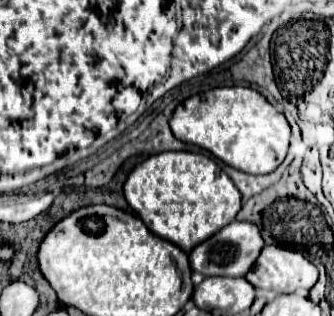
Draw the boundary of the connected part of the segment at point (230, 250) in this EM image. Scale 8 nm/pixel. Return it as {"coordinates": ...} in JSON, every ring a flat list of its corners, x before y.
{"coordinates":[[233,220,229,226,225,226,225,230,213,234,209,242,201,242,201,246,195,246,189,252,191,270,201,272,203,276,245,276,253,266,253,262,257,260,257,256,261,254,261,248,263,238,257,226,253,226,253,222]]}

